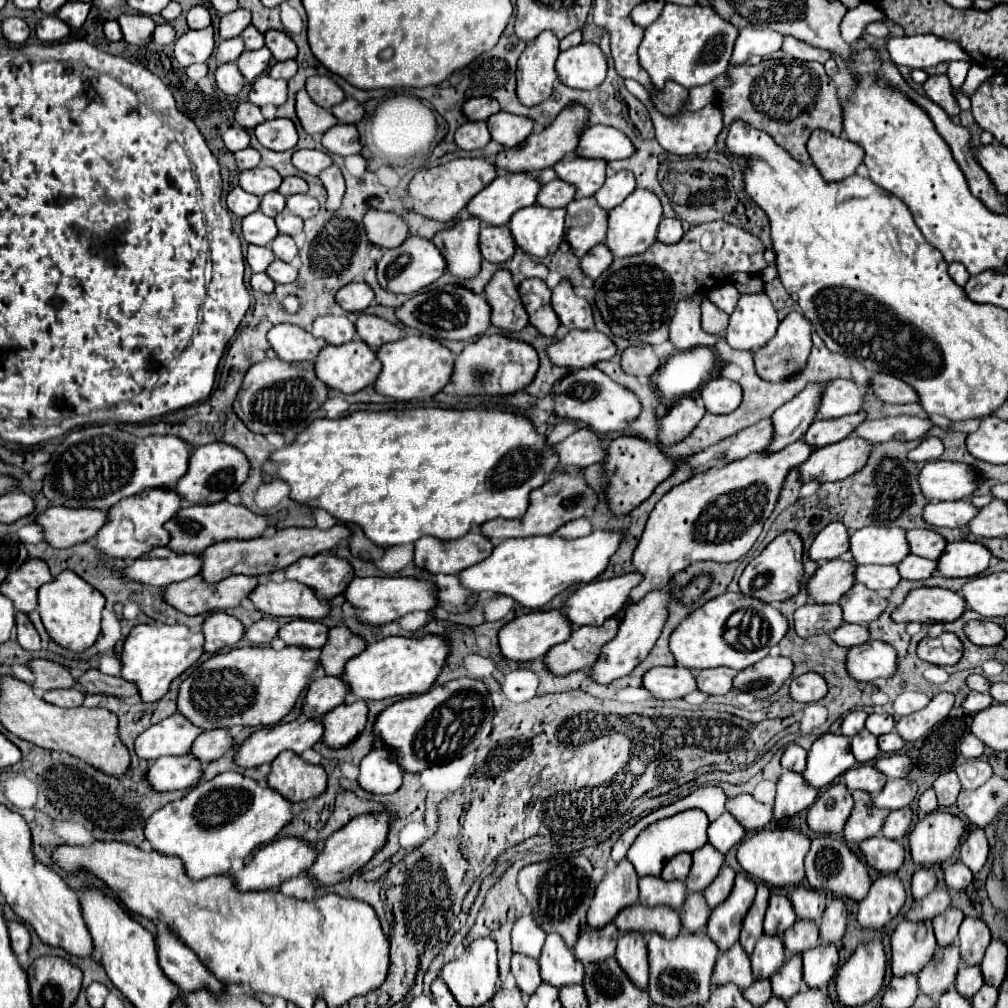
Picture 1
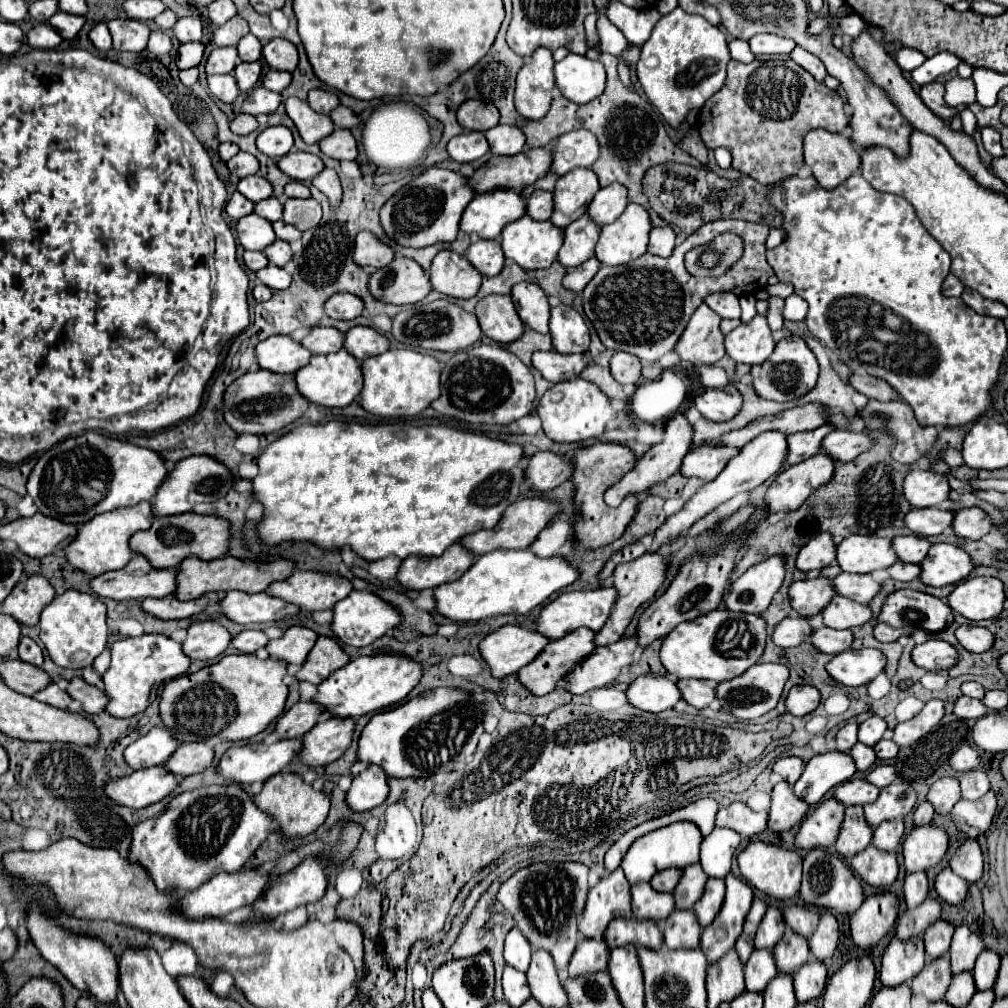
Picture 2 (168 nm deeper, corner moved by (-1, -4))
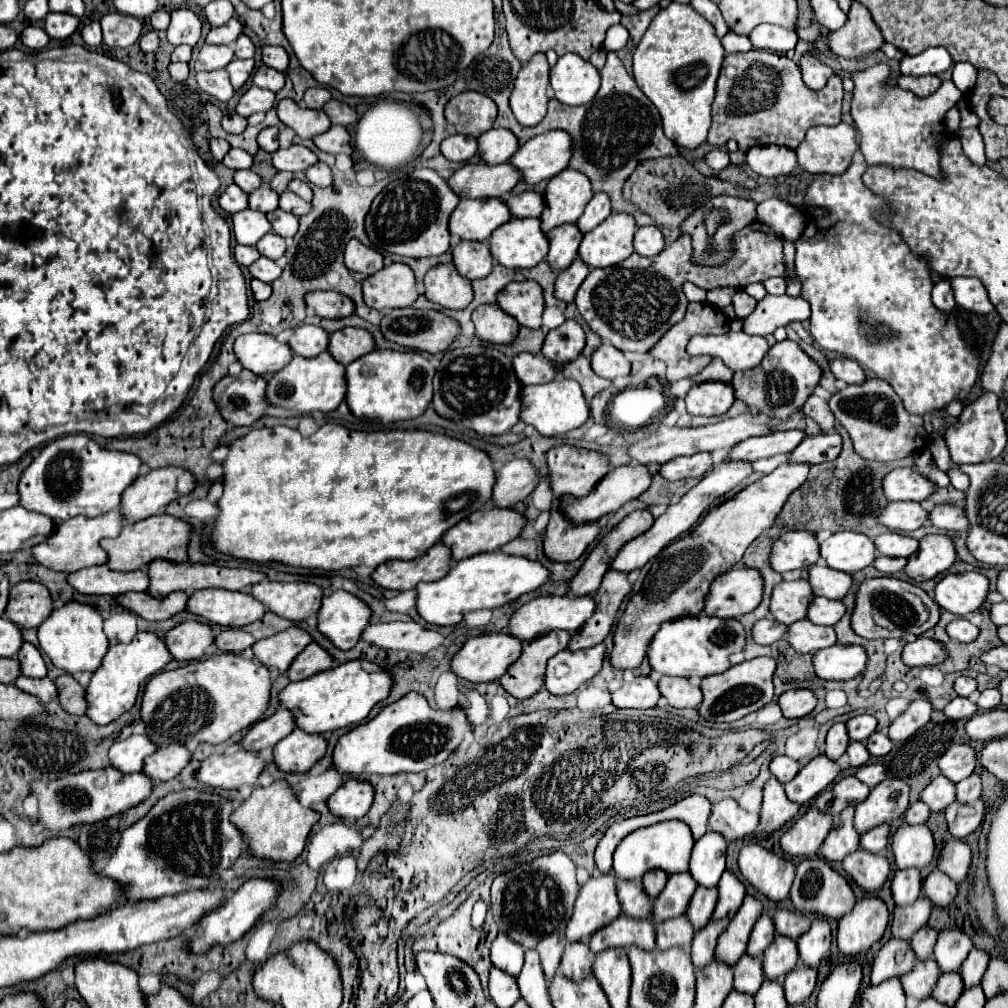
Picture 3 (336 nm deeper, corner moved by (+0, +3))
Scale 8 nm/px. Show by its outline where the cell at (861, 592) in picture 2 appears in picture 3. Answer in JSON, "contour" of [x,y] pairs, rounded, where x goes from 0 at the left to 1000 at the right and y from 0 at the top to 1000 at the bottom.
{"contour":[[[810,559],[802,564],[802,578],[808,590],[815,590],[819,594],[835,594],[845,580],[845,572],[835,566],[823,566],[823,563]]]}

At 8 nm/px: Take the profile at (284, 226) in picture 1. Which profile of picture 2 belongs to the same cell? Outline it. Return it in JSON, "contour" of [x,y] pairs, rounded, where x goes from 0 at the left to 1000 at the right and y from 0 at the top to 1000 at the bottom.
{"contour":[[[275,218],[271,220],[271,228],[275,232],[275,236],[283,238],[283,240],[291,240],[291,238],[297,238],[299,236],[299,230],[291,224],[291,222],[285,222],[281,218]]]}

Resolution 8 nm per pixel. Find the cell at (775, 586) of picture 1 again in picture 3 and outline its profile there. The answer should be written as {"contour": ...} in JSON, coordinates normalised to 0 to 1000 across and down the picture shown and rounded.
{"contour":[[[726,564],[710,572],[698,608],[714,614],[728,614],[750,604],[756,594],[756,570],[750,564]]]}

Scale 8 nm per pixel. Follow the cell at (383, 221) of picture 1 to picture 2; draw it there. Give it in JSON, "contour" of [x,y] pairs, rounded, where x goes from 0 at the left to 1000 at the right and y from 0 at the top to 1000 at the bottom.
{"contour":[[[360,228],[358,232],[354,232],[352,236],[352,250],[350,250],[350,258],[356,264],[372,264],[372,266],[380,266],[390,258],[392,250],[388,244],[384,244],[382,240],[378,240],[372,232],[368,232],[366,228]]]}

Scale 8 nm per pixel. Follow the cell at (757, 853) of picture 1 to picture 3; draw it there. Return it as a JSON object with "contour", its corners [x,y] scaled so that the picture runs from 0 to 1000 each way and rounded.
{"contour":[[[744,836],[736,840],[732,860],[736,870],[764,894],[778,894],[782,890],[790,862],[782,852]]]}

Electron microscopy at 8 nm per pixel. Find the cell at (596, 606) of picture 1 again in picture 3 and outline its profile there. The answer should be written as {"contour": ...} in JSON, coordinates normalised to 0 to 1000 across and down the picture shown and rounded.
{"contour":[[[565,590],[532,592],[508,608],[508,612],[504,614],[504,628],[508,632],[516,632],[516,636],[528,636],[528,634],[538,632],[544,626],[552,626],[552,624],[558,624],[558,626],[563,626],[569,630],[587,612],[589,602],[591,600],[589,600],[587,590],[581,590],[581,592],[565,592]]]}

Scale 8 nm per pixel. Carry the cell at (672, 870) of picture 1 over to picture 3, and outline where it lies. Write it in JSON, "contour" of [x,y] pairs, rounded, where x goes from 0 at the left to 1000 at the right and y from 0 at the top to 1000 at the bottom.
{"contour":[[[655,862],[643,864],[643,866],[637,870],[637,880],[639,880],[641,888],[647,890],[647,892],[651,892],[651,890],[655,888],[655,884],[659,882],[661,872],[663,872],[663,866],[659,866],[659,864],[655,864]]]}

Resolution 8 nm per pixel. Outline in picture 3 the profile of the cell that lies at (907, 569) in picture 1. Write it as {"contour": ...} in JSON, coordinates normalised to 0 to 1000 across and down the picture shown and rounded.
{"contour":[[[873,551],[873,553],[867,555],[867,563],[873,568],[879,568],[879,570],[895,566],[897,561],[899,561],[899,555],[893,555],[893,553],[877,553],[877,551]]]}

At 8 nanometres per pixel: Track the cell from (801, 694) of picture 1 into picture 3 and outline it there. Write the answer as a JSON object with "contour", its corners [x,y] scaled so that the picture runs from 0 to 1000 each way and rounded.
{"contour":[[[786,684],[774,689],[772,699],[780,713],[794,713],[806,707],[806,703],[810,701],[810,691],[802,684]]]}

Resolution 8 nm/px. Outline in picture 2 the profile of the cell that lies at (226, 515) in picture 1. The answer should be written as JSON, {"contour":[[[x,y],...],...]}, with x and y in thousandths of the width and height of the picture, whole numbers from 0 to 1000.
{"contour":[[[176,510],[160,512],[152,516],[152,522],[144,528],[136,528],[130,534],[130,544],[136,550],[148,554],[154,563],[174,563],[176,558],[182,558],[186,552],[197,552],[201,556],[215,556],[225,550],[229,536],[229,518],[219,512],[201,512],[201,510]]]}

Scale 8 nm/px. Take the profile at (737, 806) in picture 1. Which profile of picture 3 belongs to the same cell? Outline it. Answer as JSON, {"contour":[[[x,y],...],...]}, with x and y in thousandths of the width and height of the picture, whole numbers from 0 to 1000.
{"contour":[[[720,791],[706,799],[702,822],[714,826],[720,834],[730,834],[744,828],[752,820],[752,816],[752,807],[742,807],[728,793]]]}

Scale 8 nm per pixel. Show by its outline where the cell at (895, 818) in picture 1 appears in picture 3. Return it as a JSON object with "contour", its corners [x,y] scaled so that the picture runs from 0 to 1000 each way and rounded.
{"contour":[[[873,818],[867,820],[865,824],[859,824],[853,828],[853,842],[861,846],[877,846],[881,840],[881,828],[883,828],[883,818]]]}

